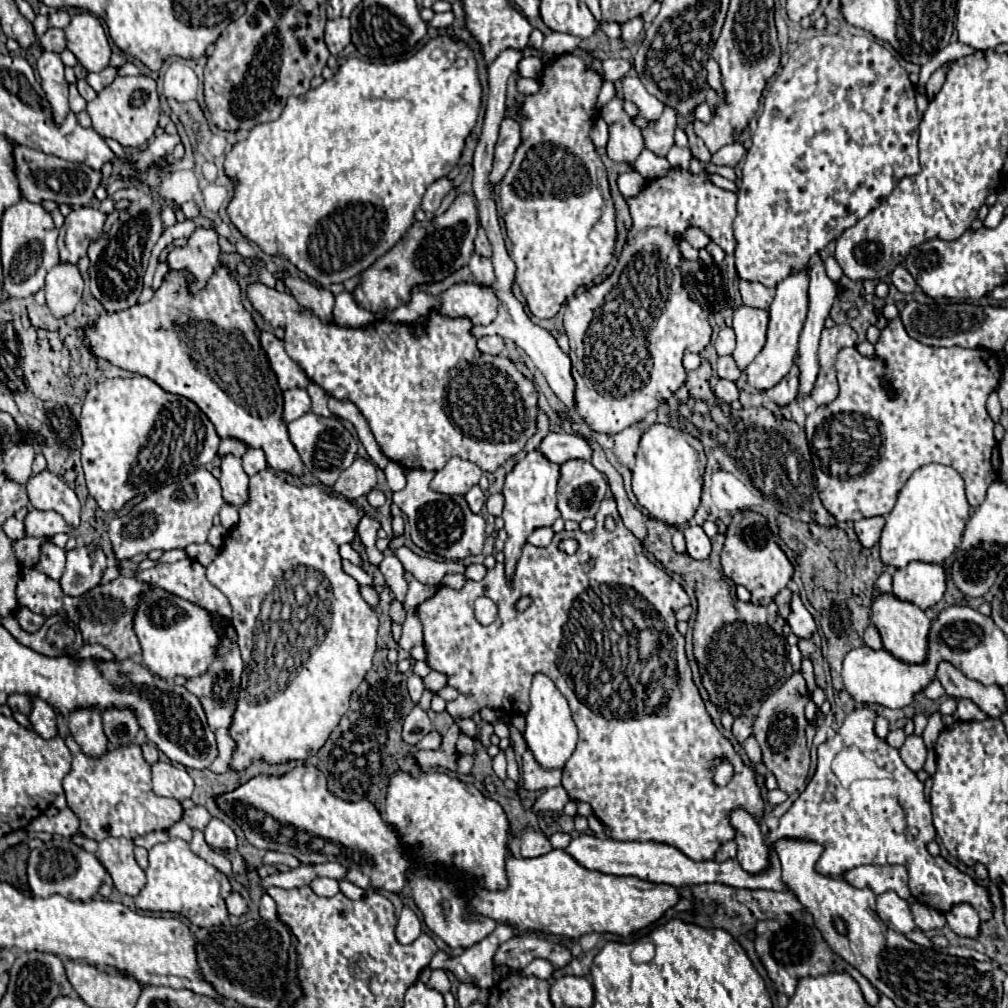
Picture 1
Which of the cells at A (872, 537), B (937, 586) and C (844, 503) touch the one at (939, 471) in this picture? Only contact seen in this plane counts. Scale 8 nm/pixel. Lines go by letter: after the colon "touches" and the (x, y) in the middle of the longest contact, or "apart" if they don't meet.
A: touches (881, 530)
B: touches (919, 561)
C: touches (937, 463)

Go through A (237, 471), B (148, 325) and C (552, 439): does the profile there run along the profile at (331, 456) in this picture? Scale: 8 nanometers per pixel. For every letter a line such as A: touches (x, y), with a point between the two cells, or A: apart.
A: apart
B: touches (295, 448)
C: apart

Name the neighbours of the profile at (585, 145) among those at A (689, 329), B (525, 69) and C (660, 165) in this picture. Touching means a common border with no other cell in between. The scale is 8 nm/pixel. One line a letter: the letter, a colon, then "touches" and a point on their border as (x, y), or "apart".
A: touches (568, 300)
B: touches (541, 72)
C: apart

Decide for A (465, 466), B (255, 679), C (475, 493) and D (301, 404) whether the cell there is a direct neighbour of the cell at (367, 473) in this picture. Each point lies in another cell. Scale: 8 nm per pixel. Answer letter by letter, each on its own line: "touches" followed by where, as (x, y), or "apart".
A: apart
B: touches (347, 498)
C: apart
D: apart

